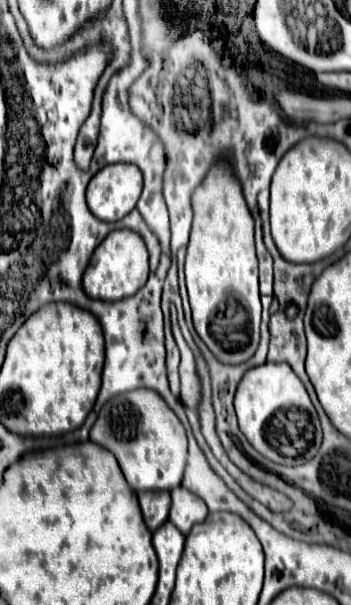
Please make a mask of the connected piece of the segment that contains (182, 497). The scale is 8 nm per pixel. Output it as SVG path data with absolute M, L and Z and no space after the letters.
M183 486L171 490L171 510L169 520L183 532L189 534L191 526L197 522L203 522L207 518L205 502L195 496L193 492L185 490Z

